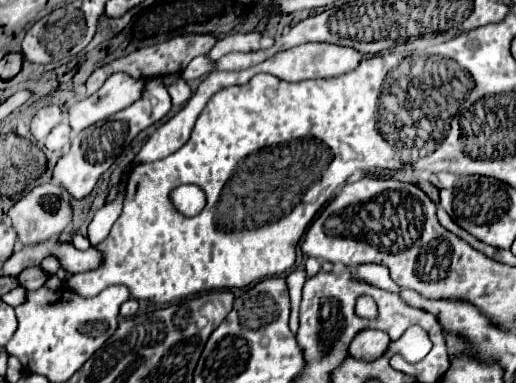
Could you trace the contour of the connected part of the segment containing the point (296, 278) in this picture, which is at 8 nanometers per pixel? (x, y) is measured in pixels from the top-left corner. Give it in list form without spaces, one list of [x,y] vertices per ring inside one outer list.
[[[294,270],[286,276],[288,282],[288,290],[290,290],[290,330],[296,334],[299,328],[299,311],[302,298],[302,284],[306,280],[306,270]]]

